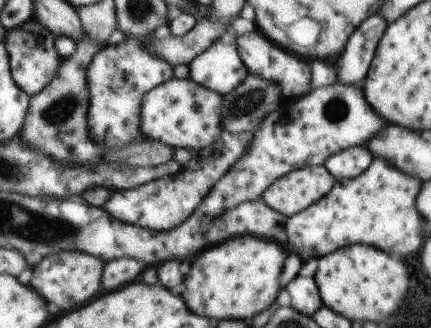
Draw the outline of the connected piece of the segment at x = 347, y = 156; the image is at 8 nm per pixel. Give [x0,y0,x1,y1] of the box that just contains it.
[323,146,372,180]

